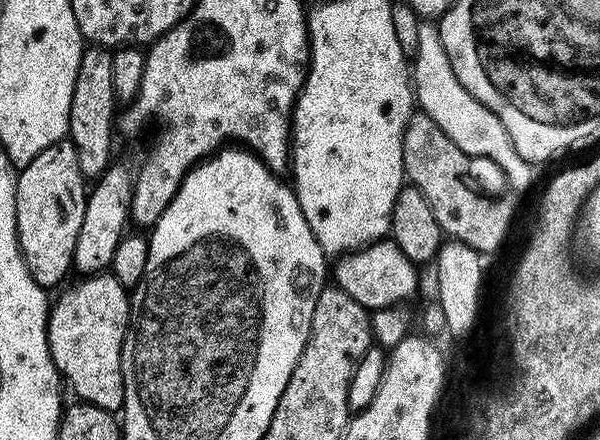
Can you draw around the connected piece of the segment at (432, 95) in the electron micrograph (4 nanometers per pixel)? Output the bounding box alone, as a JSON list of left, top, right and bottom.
[413,46,536,192]

